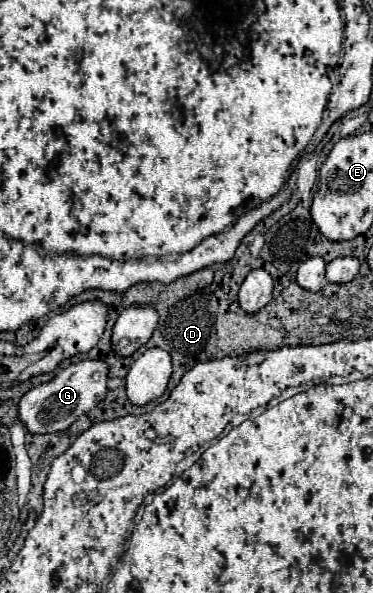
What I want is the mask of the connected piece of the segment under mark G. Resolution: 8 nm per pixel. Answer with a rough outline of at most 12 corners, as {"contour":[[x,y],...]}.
{"contour":[[82,360],[28,390],[30,434],[66,430],[106,398],[108,366]]}

